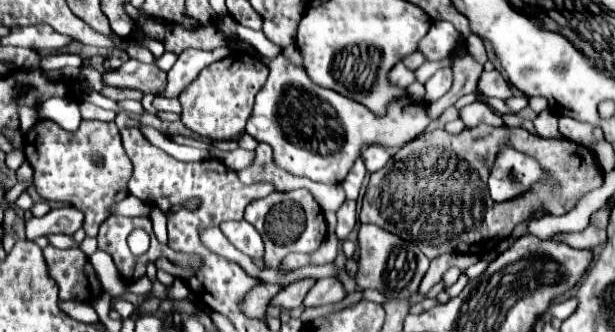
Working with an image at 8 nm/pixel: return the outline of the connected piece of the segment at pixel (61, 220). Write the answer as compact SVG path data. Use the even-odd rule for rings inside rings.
M64 206L58 210L48 212L41 218L32 217L25 223L26 238L34 241L36 238L48 234L74 234L82 227L84 214L76 208Z

